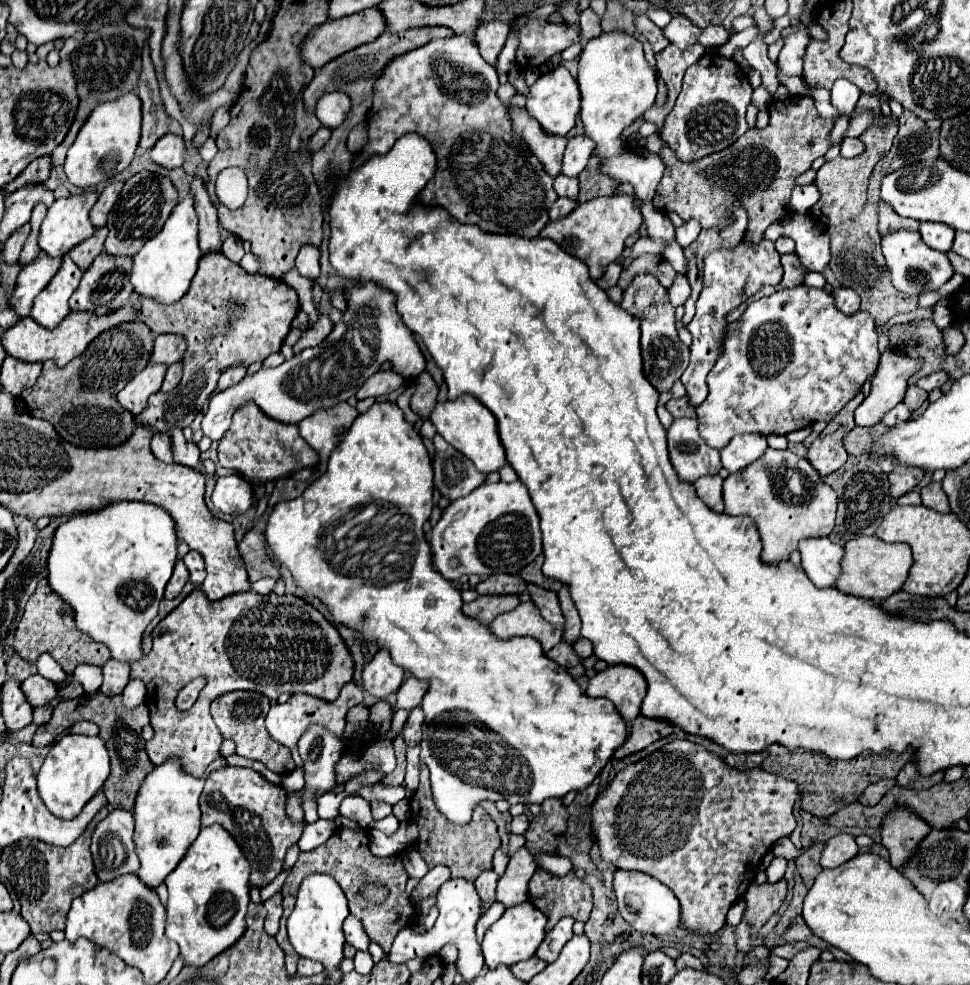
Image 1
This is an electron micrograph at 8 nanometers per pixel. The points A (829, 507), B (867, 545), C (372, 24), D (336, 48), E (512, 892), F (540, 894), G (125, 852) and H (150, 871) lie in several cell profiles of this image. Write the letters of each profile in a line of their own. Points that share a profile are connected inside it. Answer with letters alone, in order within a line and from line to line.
A
B
C D
E
F
G
H

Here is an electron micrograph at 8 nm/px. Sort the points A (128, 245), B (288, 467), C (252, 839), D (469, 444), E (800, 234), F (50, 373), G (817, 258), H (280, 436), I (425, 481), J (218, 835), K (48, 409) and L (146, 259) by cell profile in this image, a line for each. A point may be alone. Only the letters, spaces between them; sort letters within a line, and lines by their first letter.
A
B H
C
D
E G
F K
I
J
L

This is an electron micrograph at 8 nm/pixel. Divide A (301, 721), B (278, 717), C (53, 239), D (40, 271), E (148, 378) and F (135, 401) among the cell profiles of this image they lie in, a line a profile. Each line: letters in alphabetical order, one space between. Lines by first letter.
A B
C
D
E F

